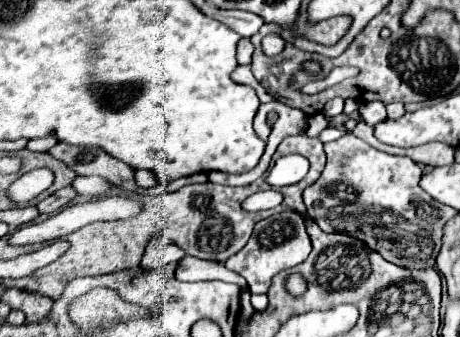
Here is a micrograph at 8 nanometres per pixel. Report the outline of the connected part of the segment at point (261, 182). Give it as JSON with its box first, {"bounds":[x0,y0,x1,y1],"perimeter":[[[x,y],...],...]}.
{"bounds":[38,174,271,301],"perimeter":[[[266,174],[246,187],[198,183],[158,197],[134,195],[134,201],[142,205],[142,213],[138,213],[138,217],[118,223],[90,223],[64,237],[70,241],[70,249],[56,263],[50,263],[38,271],[38,275],[44,275],[44,295],[56,301],[66,283],[76,277],[96,277],[138,267],[148,239],[158,231],[166,231],[166,235],[188,255],[198,259],[214,259],[214,253],[222,253],[222,261],[226,261],[228,247],[244,247],[246,239],[250,239],[250,233],[253,233],[254,225],[264,218],[264,212],[248,212],[240,207],[248,195],[262,189],[271,189],[266,183]]]}

